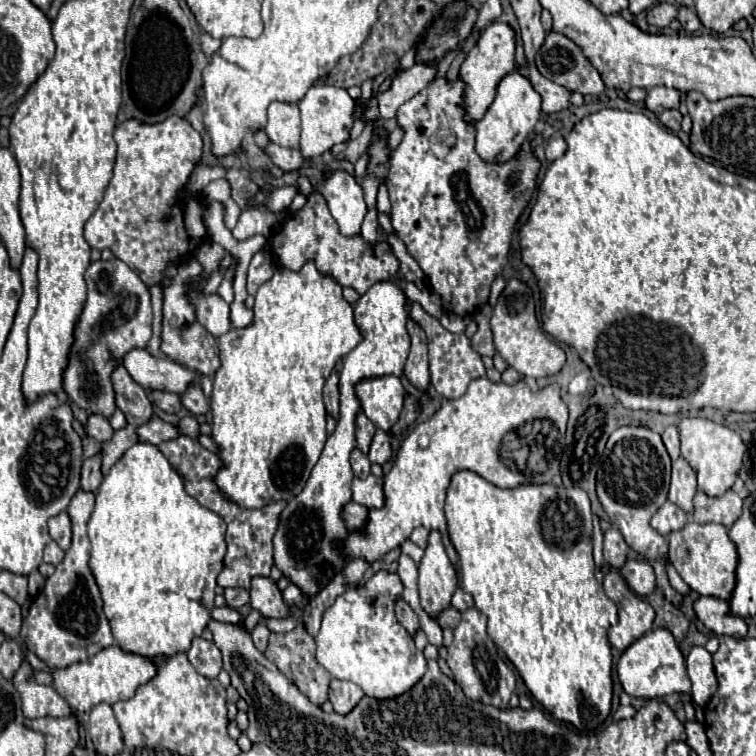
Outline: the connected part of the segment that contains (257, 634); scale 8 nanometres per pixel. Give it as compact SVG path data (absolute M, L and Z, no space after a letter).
M259 622L257 626L255 626L255 630L251 632L251 638L253 638L253 642L255 642L255 648L257 650L265 650L267 648L267 638L269 638L269 630L267 630L267 626L265 626L265 622Z

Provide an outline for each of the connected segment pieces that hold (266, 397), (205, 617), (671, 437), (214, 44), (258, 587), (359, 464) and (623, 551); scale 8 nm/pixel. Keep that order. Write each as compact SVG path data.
M311 262L299 272L277 266L275 276L265 282L255 294L255 320L251 328L229 330L219 336L221 368L213 378L211 392L211 438L219 448L219 458L225 466L219 468L213 482L219 492L239 508L263 508L269 502L291 500L307 482L311 468L317 464L327 440L323 404L323 384L337 360L349 354L361 340L361 332L353 320L353 308L345 302L341 286L321 274Z
M137 442L103 478L89 520L89 540L89 568L101 590L103 612L111 624L115 644L155 664L163 664L177 652L187 652L193 638L199 638L211 620L215 580L225 556L225 522L219 514L187 496L183 480L157 446Z
M669 426L663 432L663 442L665 442L665 448L667 448L671 460L677 460L679 458L679 432L677 432L677 426Z
M201 34L199 42L201 42L201 50L203 50L207 56L213 56L213 54L217 52L219 44L221 44L221 40L215 40L215 38L211 38L209 34Z
M257 576L251 582L251 606L259 610L265 618L289 618L291 616L277 584L271 578Z
M355 448L351 452L351 466L353 466L353 472L355 472L357 478L367 478L369 476L371 462L369 462L369 458L363 452L359 452L359 448Z
M609 528L605 532L605 546L603 546L603 558L609 566L621 568L627 560L629 546L623 540L623 534L617 528Z

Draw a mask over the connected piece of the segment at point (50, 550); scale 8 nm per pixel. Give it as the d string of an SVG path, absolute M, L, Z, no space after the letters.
M51 542L51 544L47 544L47 548L45 548L43 562L57 566L59 562L63 562L63 556L65 556L65 552L63 552L63 550L61 550L61 548L59 548L55 542Z

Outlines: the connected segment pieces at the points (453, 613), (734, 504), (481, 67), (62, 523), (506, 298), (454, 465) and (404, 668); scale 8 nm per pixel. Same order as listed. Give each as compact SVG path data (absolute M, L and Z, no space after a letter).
M449 606L447 612L441 612L441 628L447 628L447 626L455 628L455 624L459 624L459 616L461 616L461 612L455 610L453 606Z
M727 490L723 496L717 496L717 498L697 492L693 518L697 524L717 522L731 528L733 522L741 516L741 506L743 506L743 498L733 490Z
M493 22L491 26L485 28L485 34L479 36L477 44L467 52L467 56L459 68L457 78L465 84L465 92L463 92L465 116L463 116L463 120L467 124L475 124L485 116L487 108L495 100L497 84L501 82L503 76L507 76L513 70L515 70L515 32L503 22Z
M61 512L59 516L53 516L49 520L49 536L63 548L67 550L71 546L71 520L67 512Z
M509 280L503 294L499 296L491 316L491 330L493 330L495 350L511 368L515 368L523 376L533 376L533 378L553 376L565 364L565 352L557 344L553 344L541 330L535 316L533 294L527 288L527 284L519 280Z
M477 378L469 384L465 396L457 400L445 400L441 408L423 424L415 426L415 430L403 440L395 464L391 472L385 476L385 506L381 510L371 510L369 520L363 532L351 532L345 540L345 556L365 558L367 562L375 562L383 558L389 550L401 546L413 532L413 528L427 526L429 530L439 530L443 537L446 553L456 570L459 569L458 557L452 546L445 517L445 498L451 476L459 470L471 470L483 476L487 482L499 488L517 488L521 484L549 484L553 476L559 472L559 460L565 444L567 428L567 406L559 396L559 386L549 384L539 392L531 392L525 382L509 386L505 382L491 382L487 378Z
M377 572L365 586L347 588L323 614L317 644L317 662L337 680L347 680L363 688L375 700L389 700L411 690L425 674L427 664L415 648L411 634L397 622L393 602L403 584L397 574Z

